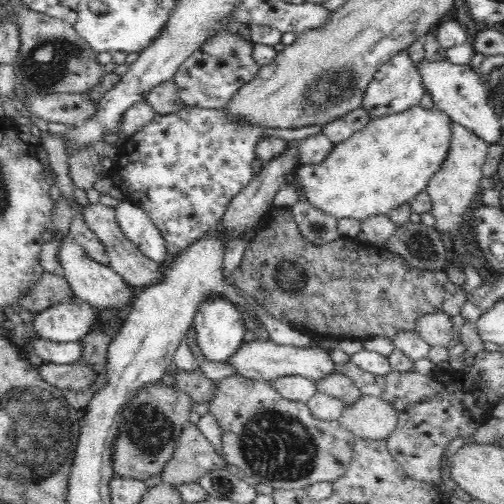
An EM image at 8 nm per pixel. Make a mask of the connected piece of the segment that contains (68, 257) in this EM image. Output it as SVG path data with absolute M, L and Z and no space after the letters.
M58 232L58 238L60 242L60 250L58 250L58 264L62 268L60 276L66 278L70 290L74 292L76 298L82 298L86 300L94 310L106 310L106 308L116 308L116 306L128 306L128 300L130 300L130 284L126 284L112 268L108 266L102 266L100 262L92 260L86 250L68 234L60 234Z

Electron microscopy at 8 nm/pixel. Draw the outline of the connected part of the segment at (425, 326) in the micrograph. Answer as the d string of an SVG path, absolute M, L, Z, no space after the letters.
M440 312L440 314L426 314L418 320L416 332L420 338L430 344L432 348L450 348L458 340L458 330L450 322L452 316Z

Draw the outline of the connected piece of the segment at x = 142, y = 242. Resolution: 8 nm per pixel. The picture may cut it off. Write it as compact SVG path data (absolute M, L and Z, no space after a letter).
M122 200L116 206L116 220L122 232L140 248L140 252L144 252L144 256L152 258L158 264L164 262L164 258L168 256L166 240L150 220L150 216L144 212L144 208Z

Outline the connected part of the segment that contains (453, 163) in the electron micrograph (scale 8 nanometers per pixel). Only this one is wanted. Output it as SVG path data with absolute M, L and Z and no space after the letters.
M450 122L450 148L448 148L448 154L440 166L440 170L436 170L436 174L430 178L426 190L432 198L432 214L436 218L436 230L442 234L442 236L448 236L446 232L452 232L452 234L458 234L458 226L460 224L466 224L464 222L464 214L472 214L470 210L470 202L474 202L474 194L476 192L482 192L478 190L478 182L482 176L482 166L486 164L486 154L488 154L488 148L490 144L484 142L482 138L478 138L472 130L464 128L462 124L456 124L456 122Z

